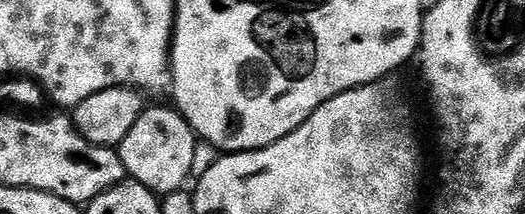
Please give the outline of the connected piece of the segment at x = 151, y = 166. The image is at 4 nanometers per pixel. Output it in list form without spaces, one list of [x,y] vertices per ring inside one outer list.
[[[147,106],[136,125],[128,129],[128,137],[124,137],[124,141],[120,141],[116,148],[127,176],[159,197],[183,190],[187,186],[186,182],[191,182],[192,160],[196,145],[200,142],[182,112],[170,107]]]

